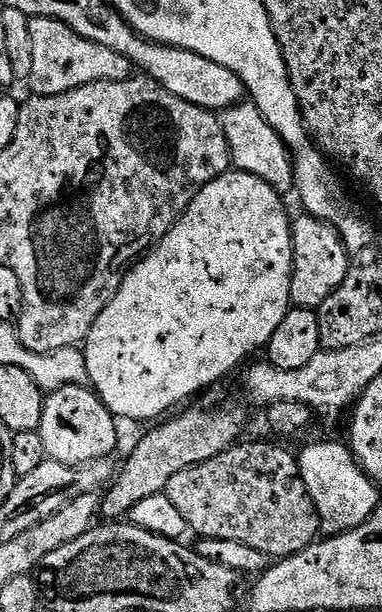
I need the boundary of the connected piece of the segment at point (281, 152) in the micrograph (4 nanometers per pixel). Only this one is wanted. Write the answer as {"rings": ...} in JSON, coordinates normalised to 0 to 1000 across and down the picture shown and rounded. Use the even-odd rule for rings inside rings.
{"rings":[[[660,167],[644,170],[605,168],[584,175],[576,183],[586,225],[597,225],[602,240],[602,266],[626,281],[647,281],[712,304],[725,314],[741,317],[767,315],[770,304],[770,265],[764,250],[749,235],[702,206],[691,186]]]}

